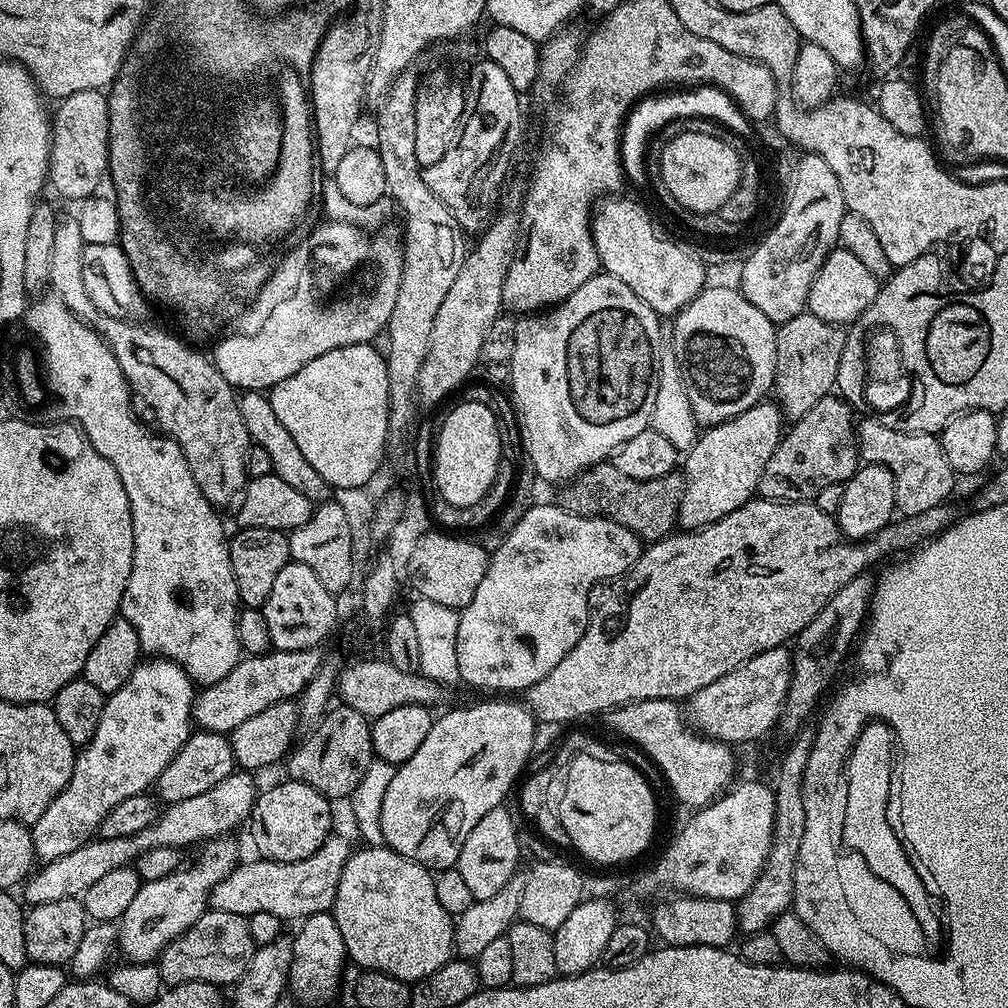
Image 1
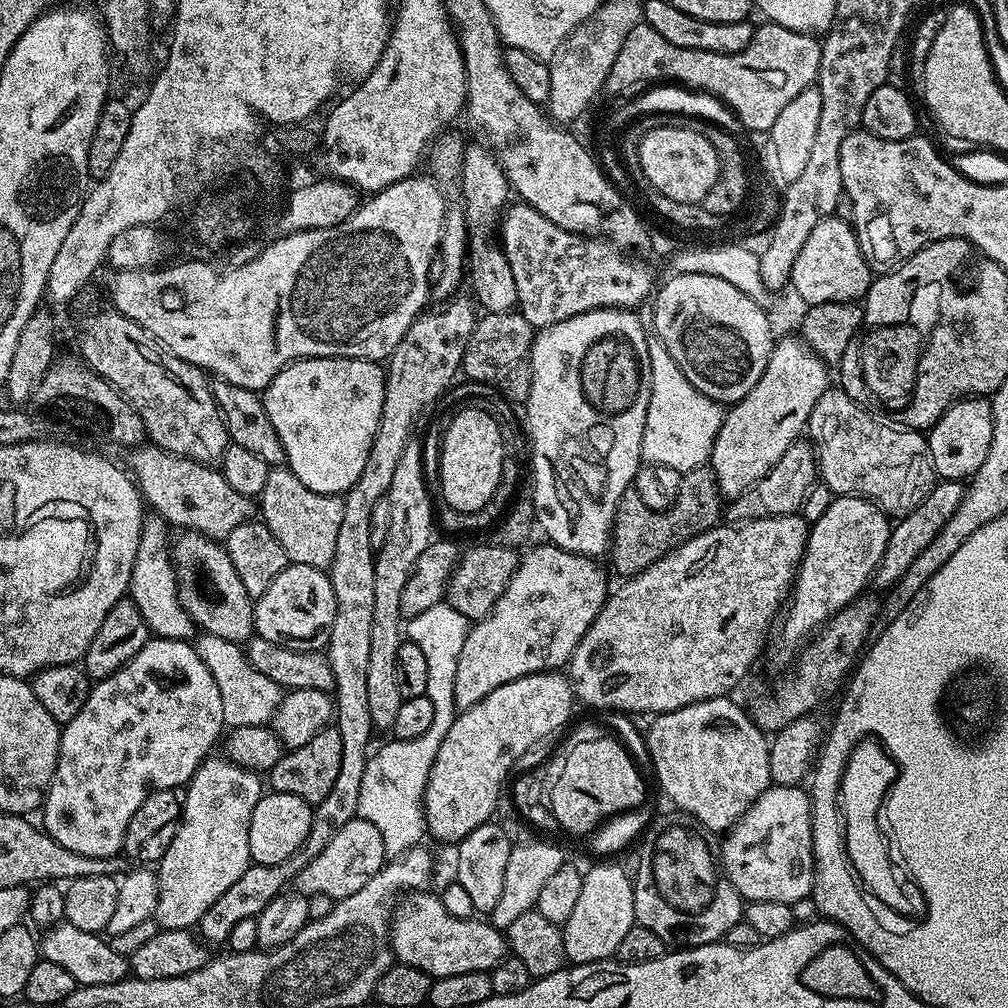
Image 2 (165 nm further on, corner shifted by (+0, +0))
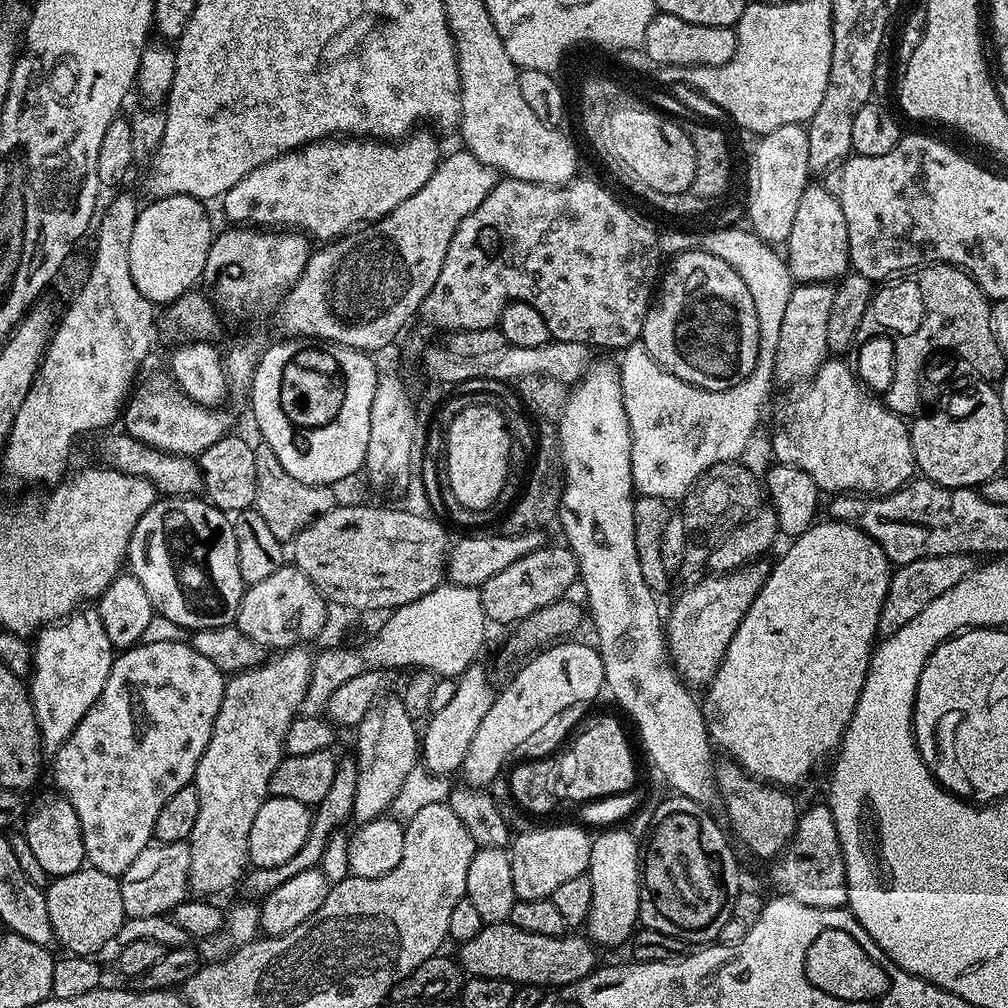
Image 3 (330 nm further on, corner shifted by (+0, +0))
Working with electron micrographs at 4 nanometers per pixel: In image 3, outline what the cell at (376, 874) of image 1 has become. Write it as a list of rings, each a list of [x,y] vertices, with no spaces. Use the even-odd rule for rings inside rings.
[[[510,923],[485,924],[470,942],[459,945],[458,963],[468,976],[506,978],[517,986],[536,984],[545,990],[555,990],[563,984],[573,984],[586,978],[598,967],[597,949],[587,935],[547,936],[518,930]],[[596,951],[596,952],[595,952]]]

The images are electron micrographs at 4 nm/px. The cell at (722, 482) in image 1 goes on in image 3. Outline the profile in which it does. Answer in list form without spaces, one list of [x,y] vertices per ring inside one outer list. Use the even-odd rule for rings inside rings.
[[[831,283],[796,284],[793,287],[790,303],[786,306],[786,314],[782,318],[782,331],[778,337],[774,375],[777,385],[799,385],[813,376],[823,366],[824,361],[829,359],[826,322],[830,322],[830,306],[833,302],[834,288]]]

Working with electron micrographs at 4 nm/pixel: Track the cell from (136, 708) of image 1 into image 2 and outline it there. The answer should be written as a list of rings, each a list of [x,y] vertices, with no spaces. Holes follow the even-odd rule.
[[[149,639],[148,644],[142,646],[142,650],[138,650],[138,654],[134,654],[134,658],[130,658],[130,662],[126,662],[126,666],[122,666],[122,670],[110,674],[110,678],[95,681],[86,698],[86,706],[82,706],[82,710],[78,710],[78,715],[75,718],[70,718],[70,722],[61,727],[56,769],[52,775],[52,780],[48,783],[48,791],[42,805],[42,813],[44,812],[43,831],[54,842],[61,843],[67,850],[72,850],[74,854],[102,859],[111,856],[119,857],[124,851],[127,826],[134,814],[138,814],[138,806],[142,806],[142,802],[148,797],[149,792],[158,788],[179,788],[187,785],[201,764],[208,759],[210,753],[215,749],[212,747],[215,746],[220,731],[225,731],[225,728],[222,697],[218,692],[218,685],[214,682],[210,670],[206,668],[205,662],[202,662],[196,653],[195,647],[187,640]]]

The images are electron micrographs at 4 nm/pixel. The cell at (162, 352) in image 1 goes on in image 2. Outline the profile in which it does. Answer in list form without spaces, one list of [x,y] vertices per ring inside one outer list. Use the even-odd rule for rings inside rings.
[[[115,310],[96,312],[93,316],[86,317],[80,328],[80,342],[84,350],[83,363],[97,372],[111,388],[116,388],[118,394],[122,394],[124,401],[142,418],[145,437],[151,443],[200,464],[215,465],[224,457],[224,451],[230,443],[228,428],[224,424],[220,407],[212,396],[209,377],[201,369],[175,356],[158,338],[138,326],[138,322],[131,321]]]

